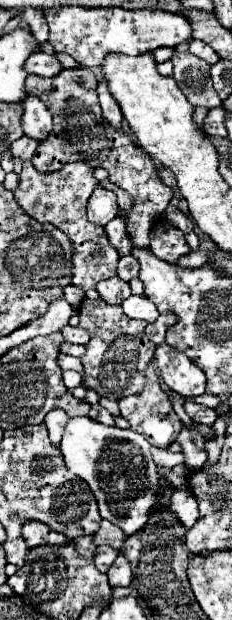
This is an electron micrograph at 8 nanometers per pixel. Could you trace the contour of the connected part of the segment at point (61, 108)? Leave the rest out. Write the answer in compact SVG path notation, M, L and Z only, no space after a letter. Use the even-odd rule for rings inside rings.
M89 68L63 70L53 78L29 74L27 92L43 100L43 104L53 114L53 134L39 144L31 162L39 172L53 172L59 170L59 164L63 166L69 162L87 162L93 168L105 168L109 172L109 180L127 190L135 200L135 206L129 212L127 220L127 228L133 234L133 242L141 248L149 248L149 230L167 208L169 200L173 198L173 192L159 180L153 160L143 150L137 148L135 140L125 142L125 130L113 128L101 116L101 108L95 108L97 106L95 88L97 88L95 74Z

